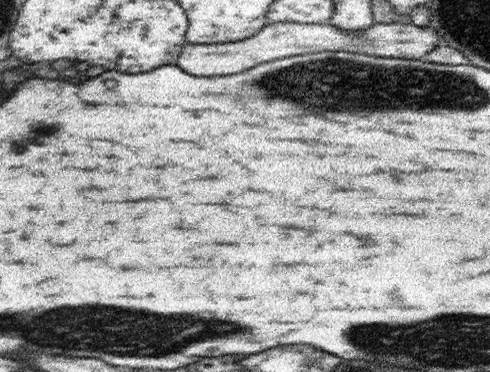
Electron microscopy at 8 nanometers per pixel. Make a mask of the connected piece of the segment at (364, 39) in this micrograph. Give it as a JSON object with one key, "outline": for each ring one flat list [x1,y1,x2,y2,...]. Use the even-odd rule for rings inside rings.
{"outline":[[274,22,265,24,255,35,243,41,232,41,231,43,189,43,185,42,182,52,176,64,183,67,183,71,199,77,211,77,211,75,233,75,247,71,255,67,257,63,267,63,282,57,293,57,305,53,315,53,319,51,349,51,353,53,363,53,370,56,419,60,424,59,427,52,430,52,441,41,439,34,429,26,415,26,410,23,377,23,365,31,346,32,330,23,295,23,295,22]]}

